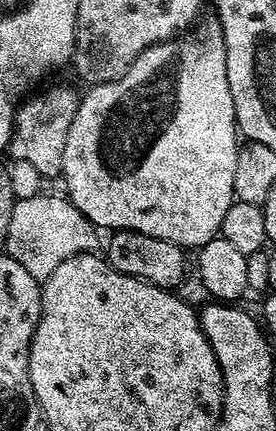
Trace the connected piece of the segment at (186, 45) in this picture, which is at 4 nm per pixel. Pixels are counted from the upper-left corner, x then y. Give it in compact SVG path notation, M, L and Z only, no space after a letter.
M200 21L192 25L186 32L150 46L145 52L129 64L127 71L112 82L101 82L90 87L86 95L80 97L79 107L73 116L73 124L69 128L69 136L65 140L63 153L62 181L67 181L66 193L73 203L96 228L107 229L107 232L117 230L136 230L145 232L145 236L157 236L161 240L169 240L184 248L198 248L213 240L223 229L225 212L229 212L231 203L236 201L233 188L233 172L237 168L237 152L241 142L237 137L235 124L235 109L233 108L233 92L229 92L229 76L227 75L227 53L223 43L223 29L218 21Z

